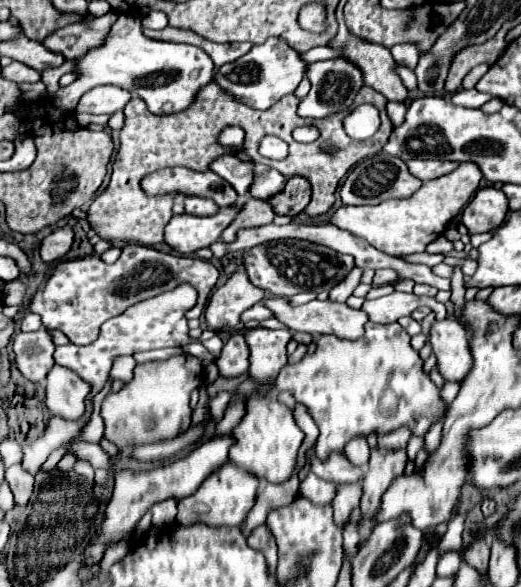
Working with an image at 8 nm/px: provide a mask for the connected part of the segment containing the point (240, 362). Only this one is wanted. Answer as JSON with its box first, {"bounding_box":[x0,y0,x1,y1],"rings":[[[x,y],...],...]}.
{"bounding_box":[215,333,249,377],"rings":[[[233,333],[231,339],[223,345],[219,359],[215,361],[221,375],[237,377],[249,369],[249,347],[243,333]]]}

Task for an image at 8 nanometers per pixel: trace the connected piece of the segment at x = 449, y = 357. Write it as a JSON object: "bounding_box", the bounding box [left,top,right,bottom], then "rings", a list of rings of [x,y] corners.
{"bounding_box":[429,319,471,381],"rings":[[[455,319],[435,321],[429,331],[429,345],[437,357],[437,369],[445,381],[463,381],[471,369],[471,353],[465,329]]]}

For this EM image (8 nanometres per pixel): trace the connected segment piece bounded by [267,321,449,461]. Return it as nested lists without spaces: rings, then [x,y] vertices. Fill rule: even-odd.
[[[371,321],[365,325],[365,335],[363,335],[361,339],[355,339],[355,341],[343,341],[343,339],[337,339],[335,335],[321,335],[321,337],[315,341],[317,349],[315,349],[313,355],[305,355],[299,363],[295,363],[295,365],[285,365],[285,367],[279,371],[277,379],[273,381],[273,391],[269,391],[267,397],[273,397],[273,395],[279,393],[279,391],[289,391],[289,393],[295,397],[297,403],[301,403],[301,405],[307,407],[309,415],[313,417],[315,425],[317,425],[319,431],[321,431],[319,437],[317,437],[317,443],[315,443],[315,457],[321,459],[321,461],[325,461],[331,453],[337,453],[337,451],[343,453],[345,445],[347,445],[351,439],[355,439],[355,437],[369,437],[371,433],[375,433],[377,437],[381,437],[381,435],[387,435],[387,433],[395,431],[397,427],[403,427],[403,425],[407,425],[415,437],[425,437],[427,431],[429,431],[429,427],[433,427],[433,423],[443,423],[443,421],[445,421],[445,415],[447,415],[447,407],[449,407],[449,405],[441,399],[441,393],[439,393],[439,389],[435,387],[435,383],[429,379],[429,375],[423,373],[423,361],[421,361],[419,353],[413,351],[413,347],[409,345],[409,339],[411,339],[411,337],[405,333],[405,329],[403,329],[399,323],[383,325],[371,323]]]

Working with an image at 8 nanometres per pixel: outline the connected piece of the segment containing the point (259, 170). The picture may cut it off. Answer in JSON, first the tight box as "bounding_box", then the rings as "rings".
{"bounding_box":[249,163,287,199],"rings":[[[257,163],[255,183],[251,185],[249,193],[257,199],[269,199],[269,197],[277,195],[277,191],[281,191],[281,187],[285,187],[285,183],[287,183],[287,179],[277,169],[271,169],[263,163]]]}

